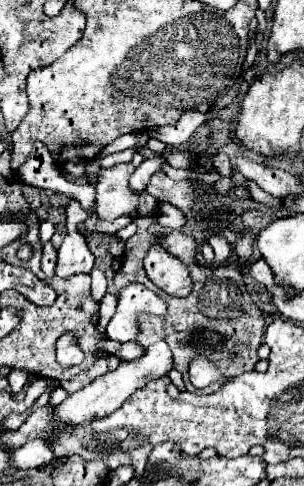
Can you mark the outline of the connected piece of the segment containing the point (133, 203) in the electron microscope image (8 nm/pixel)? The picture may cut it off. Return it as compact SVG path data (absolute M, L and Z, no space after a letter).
M126 162L100 172L100 182L96 184L96 212L102 220L116 220L118 216L138 218L158 214L158 200L154 196L148 192L136 194L128 186L132 170L132 162Z

